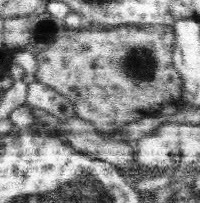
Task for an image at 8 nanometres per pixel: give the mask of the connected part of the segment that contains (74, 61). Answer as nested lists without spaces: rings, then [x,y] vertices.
[[[167,25],[84,27],[65,31],[49,42],[49,48],[35,51],[38,64],[36,80],[69,99],[77,117],[90,122],[99,134],[109,138],[115,136],[121,126],[132,125],[147,114],[177,104],[182,94],[182,80],[172,59],[176,42],[173,26]]]

